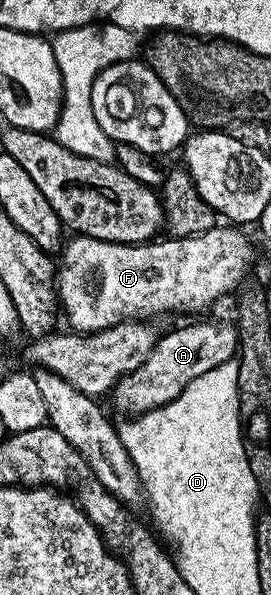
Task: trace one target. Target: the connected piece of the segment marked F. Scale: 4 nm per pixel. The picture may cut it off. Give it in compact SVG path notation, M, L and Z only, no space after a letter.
M217 227L200 233L197 237L178 237L175 239L167 239L168 241L160 241L161 239L153 240L151 243L142 245L123 245L122 243L110 243L102 239L90 239L89 237L82 237L79 235L73 236L72 242L65 244L62 249L64 253L64 265L62 261L62 268L58 273L58 300L63 316L68 316L68 321L73 330L79 331L81 334L97 333L103 329L108 329L111 325L117 325L123 321L135 318L137 315L144 315L148 313L168 313L171 309L204 309L207 305L215 303L219 297L224 297L227 293L235 294L237 290L245 284L246 278L244 276L248 273L248 268L252 265L252 245L243 237L241 230L236 227L228 227L232 229L223 229Z

